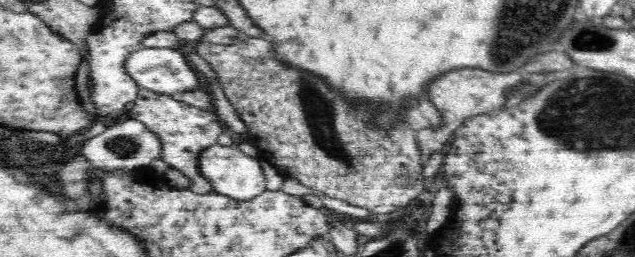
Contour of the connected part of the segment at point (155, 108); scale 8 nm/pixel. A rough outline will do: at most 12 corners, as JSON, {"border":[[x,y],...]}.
{"border":[[140,88],[128,117],[161,138],[161,159],[204,194],[201,152],[217,143],[215,111]]}

